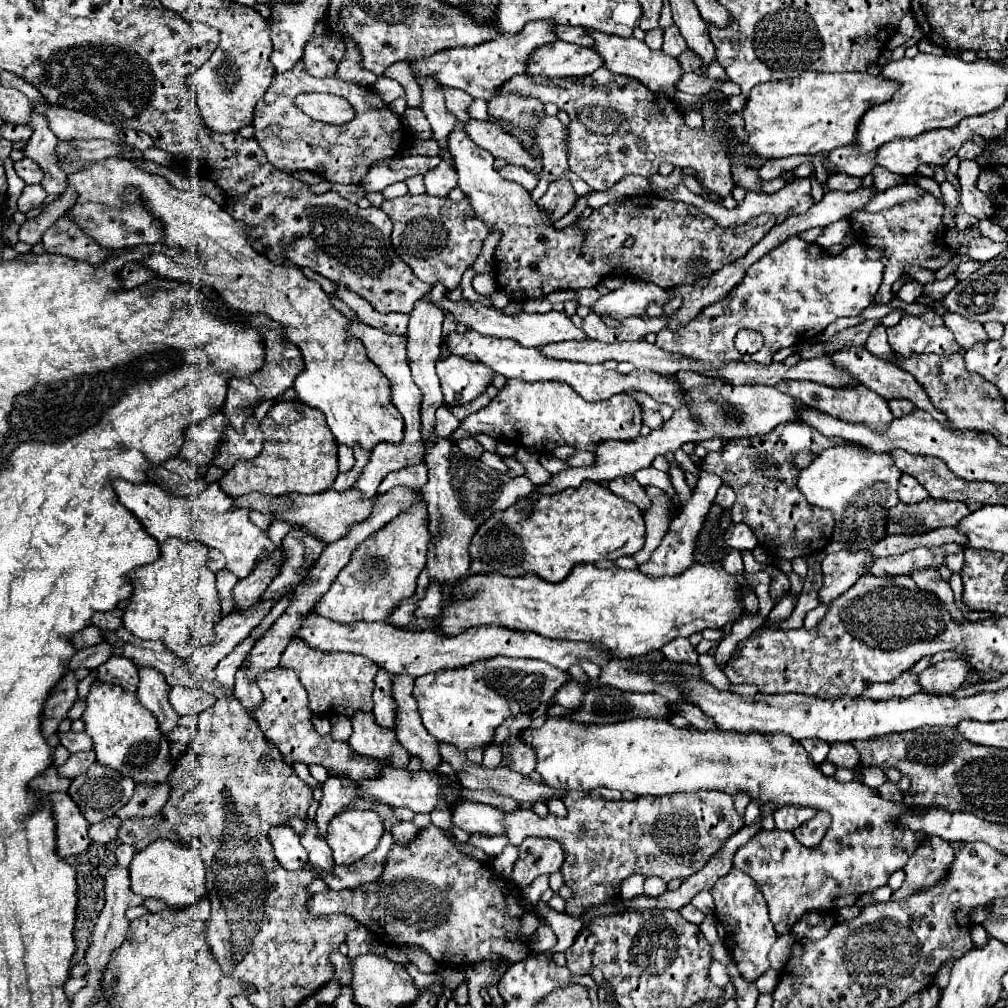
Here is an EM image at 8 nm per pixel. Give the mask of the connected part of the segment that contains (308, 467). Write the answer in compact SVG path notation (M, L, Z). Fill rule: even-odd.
M275 401L265 419L261 421L263 431L263 451L255 459L239 461L231 471L227 471L219 485L229 497L247 495L253 491L265 495L283 493L321 493L331 489L337 477L337 441L327 431L323 413L319 409L307 407L299 401Z

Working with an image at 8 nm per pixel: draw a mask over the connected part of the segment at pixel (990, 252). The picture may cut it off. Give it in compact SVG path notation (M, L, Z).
M979 235L979 237L973 237L971 243L967 245L969 249L969 259L971 261L991 261L993 257L1001 255L1007 251L1007 243L995 243L991 239L987 239L985 235Z

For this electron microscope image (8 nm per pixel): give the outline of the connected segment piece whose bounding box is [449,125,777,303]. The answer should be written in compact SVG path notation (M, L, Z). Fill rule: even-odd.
M459 125L451 135L449 135L449 149L455 157L455 171L459 177L459 187L471 201L471 207L475 211L477 219L483 219L487 223L489 231L501 233L501 239L495 247L493 263L497 271L497 287L515 303L521 301L521 297L537 299L537 297L547 297L553 291L559 289L579 289L579 287L595 287L599 285L605 277L623 277L623 279L639 279L639 281L651 281L663 289L671 289L683 283L693 283L697 277L693 277L685 265L691 259L709 259L709 273L715 273L723 265L729 265L731 261L743 257L775 223L773 215L759 215L751 219L745 225L731 225L727 229L719 227L711 217L703 215L695 207L695 215L691 205L681 203L681 201L669 201L661 199L657 195L645 197L625 197L613 203L607 203L599 207L591 217L577 219L565 229L555 229L555 223L547 223L543 219L543 211L535 207L535 201L531 199L529 191L523 191L519 183L507 183L497 169L493 167L495 157L477 147L463 131ZM633 237L633 245L625 247L625 239Z

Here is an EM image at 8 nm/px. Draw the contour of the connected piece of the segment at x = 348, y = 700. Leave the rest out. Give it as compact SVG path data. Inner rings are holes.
M291 639L287 649L281 655L281 665L289 667L297 673L299 681L309 693L309 707L317 715L347 715L351 717L357 709L371 711L373 709L373 679L377 673L377 663L371 663L367 657L361 655L347 655L347 653L327 653L315 651L307 647L303 639Z

